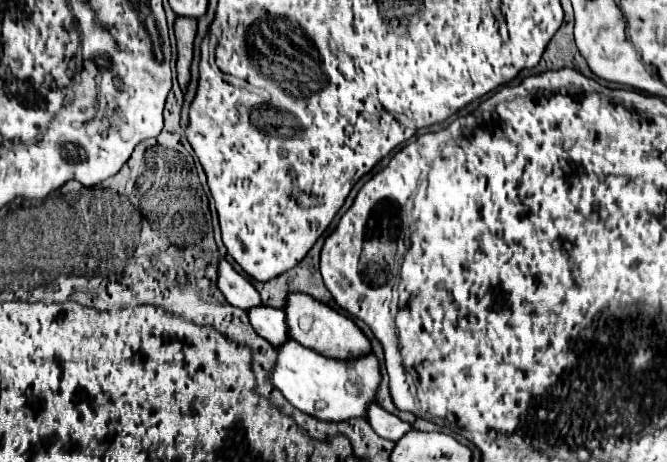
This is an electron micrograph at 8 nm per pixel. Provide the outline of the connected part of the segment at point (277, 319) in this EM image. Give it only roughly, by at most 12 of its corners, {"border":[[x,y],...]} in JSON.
{"border":[[252,307],[250,325],[272,345],[288,339],[282,309]]}

